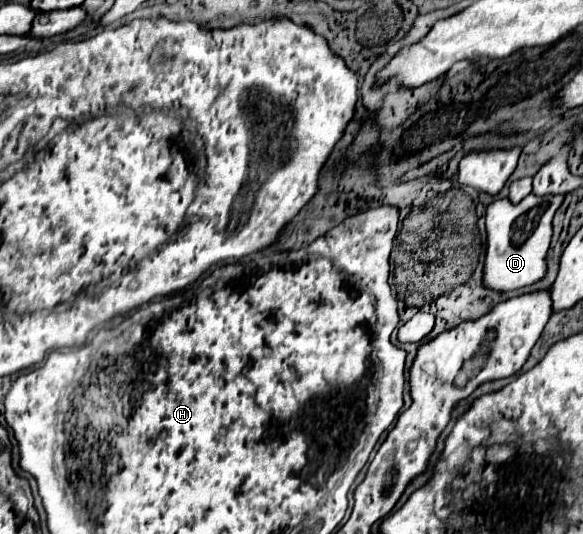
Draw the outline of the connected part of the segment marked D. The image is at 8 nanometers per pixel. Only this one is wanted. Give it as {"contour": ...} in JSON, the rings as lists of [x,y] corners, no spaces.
{"contour":[[[532,193],[520,203],[512,203],[506,199],[494,199],[486,211],[486,231],[488,231],[488,249],[486,249],[486,283],[490,289],[512,291],[524,285],[532,285],[540,281],[546,273],[546,251],[550,247],[552,237],[552,217],[558,205],[562,203],[562,195],[550,197],[534,197]]]}

